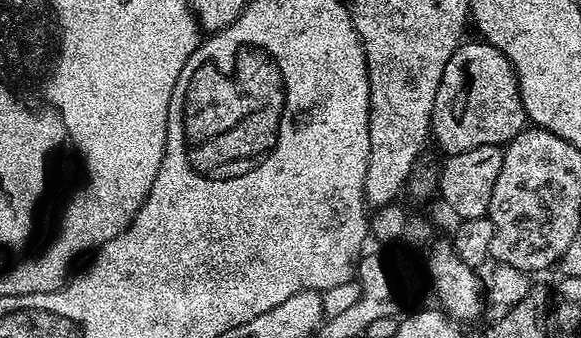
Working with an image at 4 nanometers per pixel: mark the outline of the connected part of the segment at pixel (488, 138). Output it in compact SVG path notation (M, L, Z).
M474 38L471 44L459 44L452 58L448 58L448 66L444 66L440 90L436 90L436 102L430 112L432 140L438 143L442 154L455 156L489 144L505 146L527 124L518 75L510 59L481 38Z

